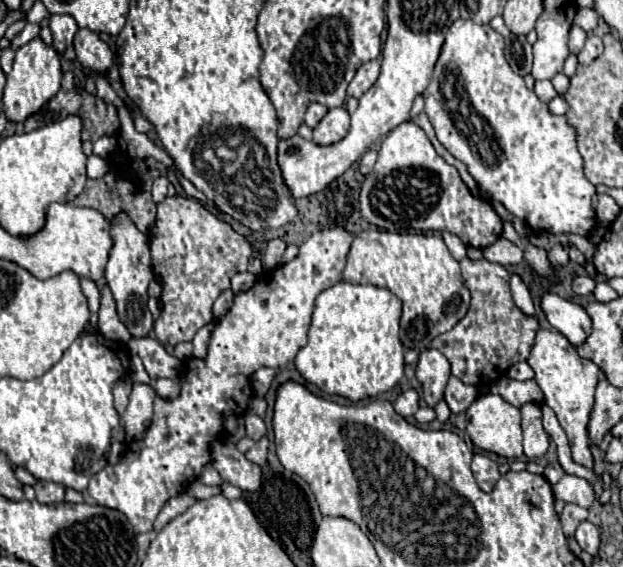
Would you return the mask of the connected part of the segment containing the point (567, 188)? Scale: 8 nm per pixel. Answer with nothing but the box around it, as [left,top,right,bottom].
[425,20,596,236]

